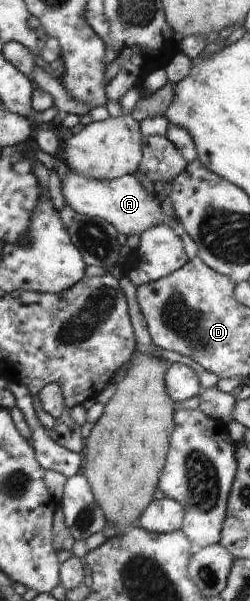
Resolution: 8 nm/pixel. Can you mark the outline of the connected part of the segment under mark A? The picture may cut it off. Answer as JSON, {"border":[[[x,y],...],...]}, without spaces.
{"border":[[[69,169],[67,178],[62,181],[62,191],[67,205],[72,207],[77,214],[87,214],[104,219],[114,225],[117,233],[123,233],[127,237],[129,235],[141,236],[146,229],[161,224],[171,226],[178,236],[186,233],[181,222],[166,215],[161,210],[161,203],[156,195],[149,194],[133,174],[127,174],[114,180],[94,180]]]}

